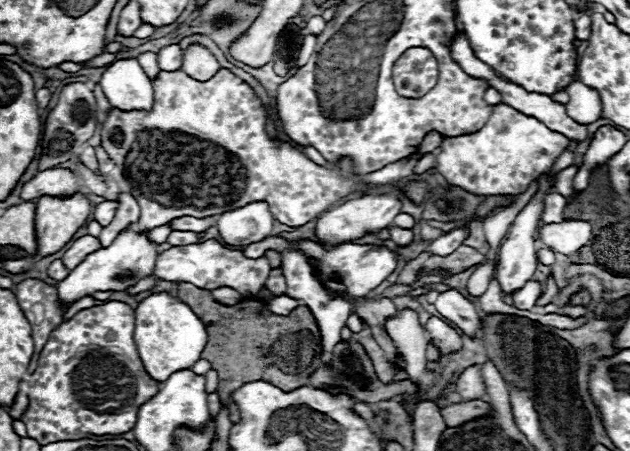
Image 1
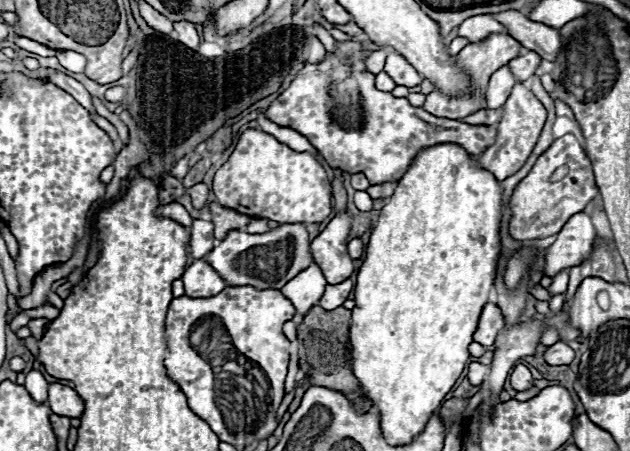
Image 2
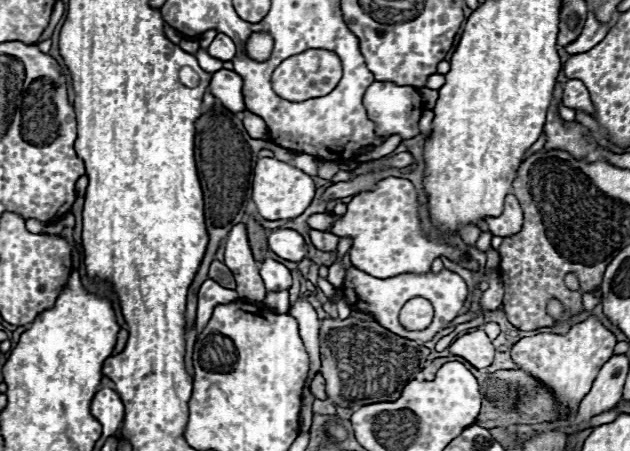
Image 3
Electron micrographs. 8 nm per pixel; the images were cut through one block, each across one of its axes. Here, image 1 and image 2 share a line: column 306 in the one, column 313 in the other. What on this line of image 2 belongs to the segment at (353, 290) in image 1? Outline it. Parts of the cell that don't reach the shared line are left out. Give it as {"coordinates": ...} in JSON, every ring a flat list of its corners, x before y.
{"coordinates":[[342,212,312,240,310,250,328,284,338,284,352,276,354,262,346,252,346,236,352,226,350,212]]}

